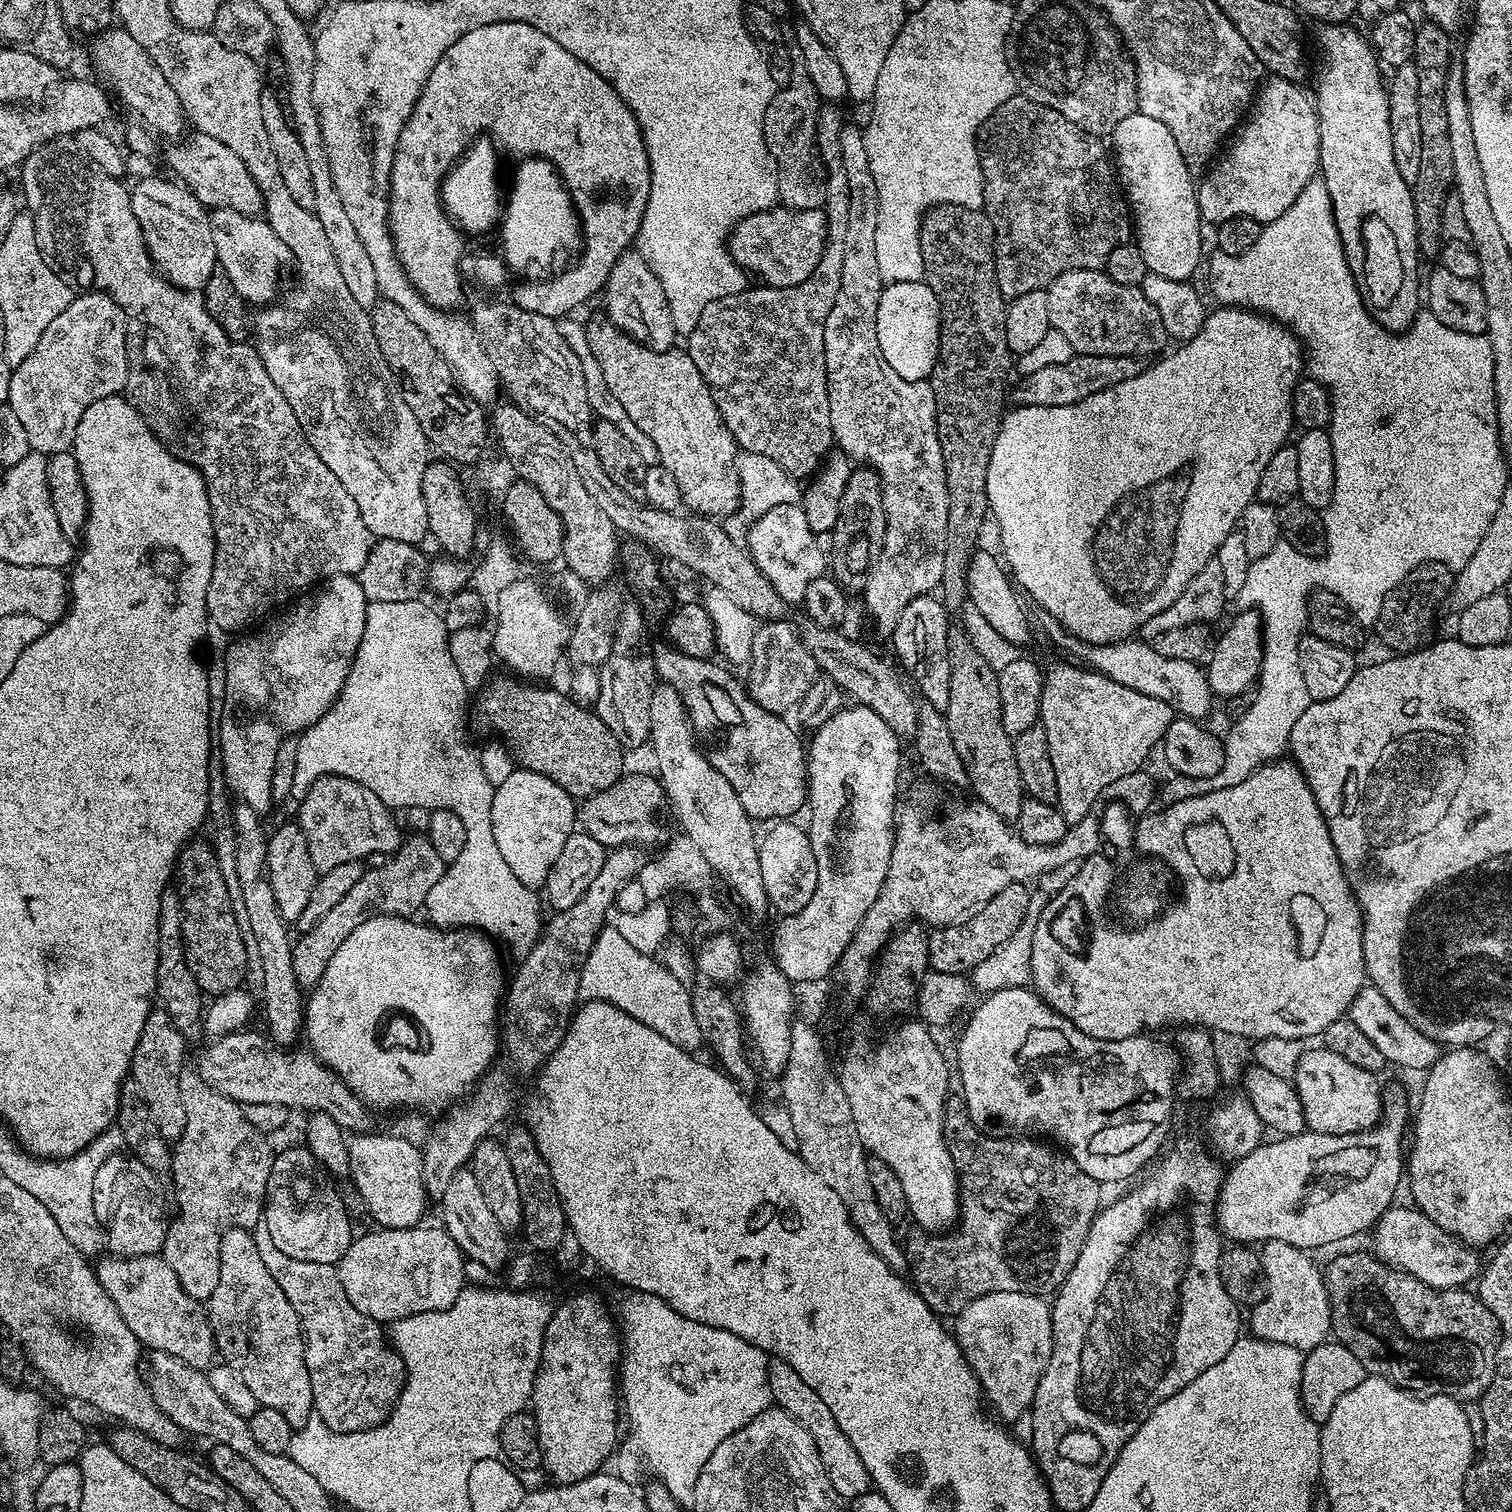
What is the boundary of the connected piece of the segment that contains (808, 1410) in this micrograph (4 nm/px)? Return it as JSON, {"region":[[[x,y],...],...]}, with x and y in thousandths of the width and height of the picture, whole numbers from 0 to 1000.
{"region":[[[511,898],[508,900],[508,911],[511,927],[515,931],[522,934],[528,940],[530,940],[530,943],[533,943],[533,946],[536,946],[536,948],[541,956],[544,970],[549,978],[549,983],[552,983],[552,985],[554,985],[554,988],[557,991],[562,988],[575,986],[574,973],[573,970],[570,970],[570,964],[567,964],[567,959],[565,959],[565,956],[562,956],[562,951],[560,951],[560,948],[557,948],[554,940],[552,940],[552,935],[549,935],[549,933],[546,933],[546,927],[544,927],[544,925],[541,925],[540,920],[530,913],[528,906],[525,906],[525,903],[522,903],[520,901]]]}

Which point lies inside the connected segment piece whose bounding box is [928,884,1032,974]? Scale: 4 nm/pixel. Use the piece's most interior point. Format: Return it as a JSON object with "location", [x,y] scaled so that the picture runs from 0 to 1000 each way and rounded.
{"location":[633,628]}

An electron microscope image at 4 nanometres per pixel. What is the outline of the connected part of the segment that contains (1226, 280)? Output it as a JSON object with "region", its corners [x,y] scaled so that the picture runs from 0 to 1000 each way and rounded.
{"region":[[[868,118],[866,120],[865,122],[862,124],[861,127],[858,128],[858,131],[856,131],[856,135],[853,136],[853,139],[851,139],[851,142],[848,142],[845,144],[843,144],[843,147],[835,149],[833,154],[832,155],[832,160],[829,160],[829,163],[827,163],[827,165],[824,165],[821,168],[818,169],[814,169],[810,167],[806,165],[802,166],[802,169],[798,172],[798,177],[799,175],[799,190],[802,192],[802,196],[805,199],[804,200],[807,202],[817,202],[818,204],[825,204],[829,206],[834,207],[837,209],[841,210],[842,212],[845,212],[846,214],[853,218],[856,222],[857,224],[860,226],[862,232],[864,233],[864,246],[867,251],[872,252],[876,257],[878,257],[878,261],[881,263],[881,276],[878,280],[877,284],[880,292],[881,293],[881,297],[882,298],[882,308],[884,309],[884,318],[882,319],[882,329],[878,333],[878,335],[875,337],[874,346],[876,348],[876,353],[874,355],[874,363],[876,362],[876,368],[874,370],[870,370],[868,366],[866,366],[862,364],[858,364],[855,360],[850,360],[849,358],[844,360],[843,364],[840,364],[840,366],[837,366],[835,369],[827,371],[825,374],[825,379],[824,380],[824,385],[821,388],[821,390],[819,392],[819,397],[821,397],[823,403],[830,403],[833,405],[833,409],[835,410],[835,429],[836,436],[833,440],[833,446],[832,452],[829,455],[829,460],[828,462],[828,466],[827,470],[824,470],[824,472],[820,476],[814,477],[812,487],[809,487],[810,491],[810,506],[808,509],[806,509],[806,512],[802,514],[800,519],[802,521],[813,521],[813,520],[819,520],[819,517],[824,517],[824,515],[827,515],[827,512],[829,512],[836,505],[841,505],[843,503],[846,503],[852,497],[852,489],[853,488],[853,483],[856,483],[856,478],[858,478],[858,475],[861,475],[861,472],[865,469],[866,462],[865,457],[864,456],[864,451],[861,448],[861,443],[860,440],[857,438],[857,433],[858,433],[858,427],[860,427],[860,421],[863,420],[864,413],[865,412],[865,396],[868,392],[871,390],[875,390],[882,393],[886,397],[892,401],[895,406],[899,409],[899,412],[903,414],[909,413],[911,406],[914,403],[914,398],[917,396],[917,393],[919,393],[919,390],[922,390],[928,384],[933,380],[938,373],[945,373],[946,372],[951,372],[952,373],[956,373],[958,376],[961,377],[967,376],[970,374],[972,369],[975,368],[975,365],[978,363],[978,360],[980,358],[981,354],[983,353],[983,349],[985,348],[987,343],[987,336],[989,336],[990,329],[992,327],[992,322],[996,321],[997,319],[995,318],[995,312],[993,308],[996,306],[996,302],[994,302],[993,294],[992,293],[992,285],[989,281],[989,264],[988,263],[988,234],[987,233],[987,229],[984,226],[983,222],[976,222],[975,221],[967,221],[967,218],[959,218],[959,216],[954,216],[954,213],[951,213],[951,210],[948,210],[948,208],[944,205],[940,205],[937,206],[936,210],[934,212],[933,216],[925,221],[919,220],[918,218],[913,216],[911,212],[909,211],[907,207],[905,206],[905,203],[902,201],[902,198],[899,196],[899,190],[897,188],[896,181],[893,179],[893,176],[890,173],[889,170],[889,163],[886,159],[886,155],[885,155],[885,149],[884,149],[884,145],[882,144],[882,139],[881,138],[881,134],[880,134],[880,128],[877,126],[875,118]]]}

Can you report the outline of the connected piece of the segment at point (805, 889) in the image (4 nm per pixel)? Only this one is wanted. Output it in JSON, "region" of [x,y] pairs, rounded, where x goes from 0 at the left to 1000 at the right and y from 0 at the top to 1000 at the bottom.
{"region":[[[513,544],[508,551],[505,551],[502,556],[503,575],[505,590],[508,592],[509,599],[516,603],[517,606],[524,606],[538,594],[538,586],[541,586],[541,570],[538,570],[538,562],[534,550],[526,544]]]}

